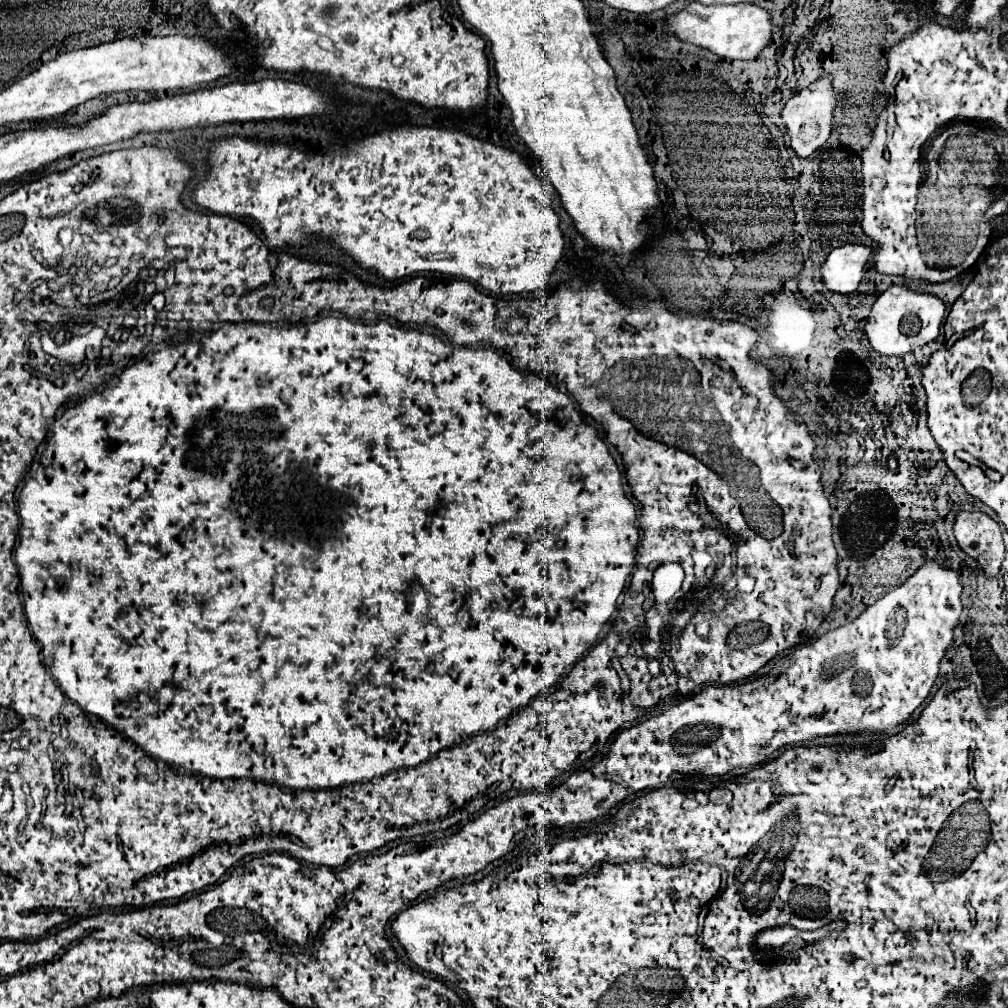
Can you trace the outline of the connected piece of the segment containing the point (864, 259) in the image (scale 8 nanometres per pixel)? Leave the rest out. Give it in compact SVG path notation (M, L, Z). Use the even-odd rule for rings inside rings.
M844 244L834 248L822 266L822 278L828 290L852 294L862 282L870 254L872 248L866 244Z

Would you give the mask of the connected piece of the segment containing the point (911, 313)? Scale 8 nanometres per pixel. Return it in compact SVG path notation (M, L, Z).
M892 284L886 292L878 296L872 306L872 312L866 320L866 336L870 346L884 356L900 356L906 352L914 352L924 344L932 342L940 334L940 324L944 320L946 304L932 294L916 292L906 284Z

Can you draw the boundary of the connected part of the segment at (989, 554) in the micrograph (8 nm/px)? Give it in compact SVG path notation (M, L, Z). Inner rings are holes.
M962 510L956 516L954 536L958 540L958 546L968 556L978 560L986 576L998 574L1004 560L1004 542L996 520L984 512Z

